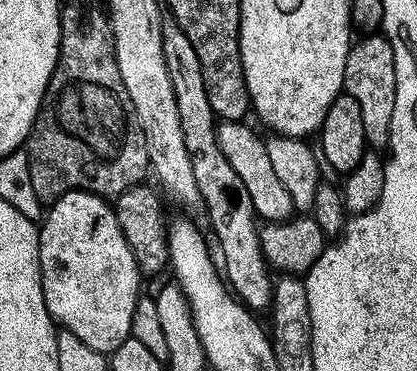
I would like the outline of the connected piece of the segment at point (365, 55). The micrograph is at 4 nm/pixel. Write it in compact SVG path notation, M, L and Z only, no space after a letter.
M371 33L357 37L346 56L343 93L354 96L362 108L362 128L366 128L366 140L373 151L380 152L388 145L390 120L394 120L394 96L396 95L396 69L392 41L383 33Z

